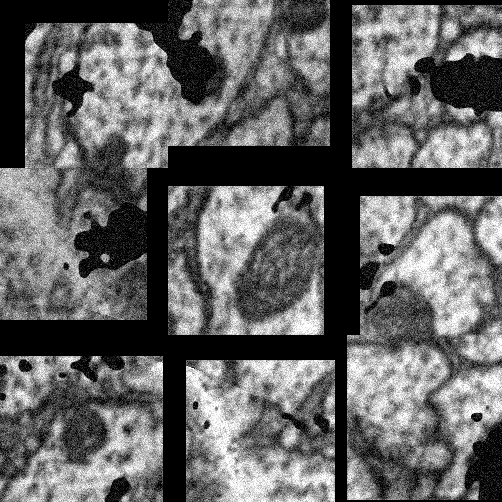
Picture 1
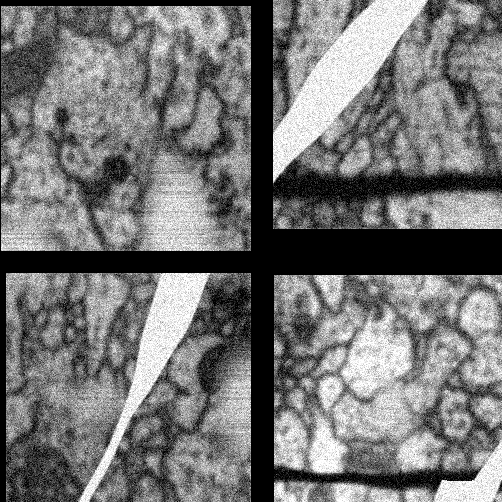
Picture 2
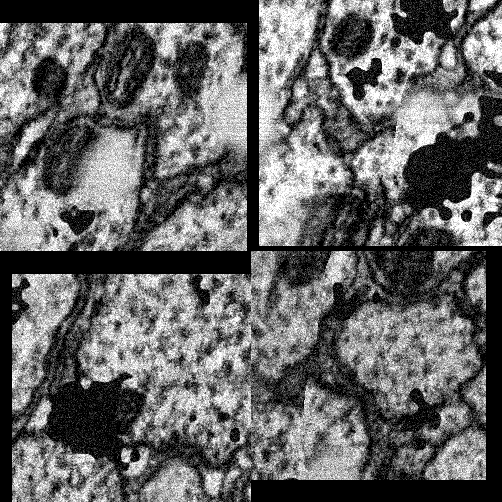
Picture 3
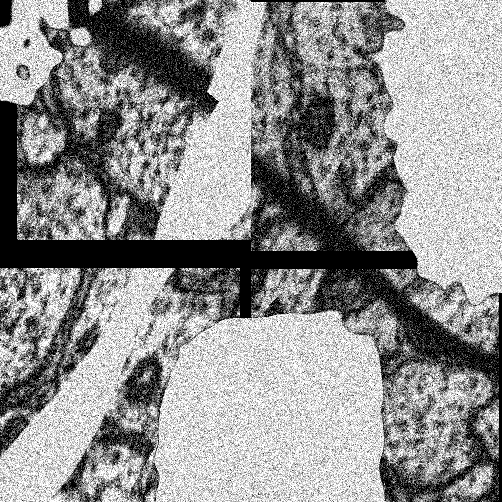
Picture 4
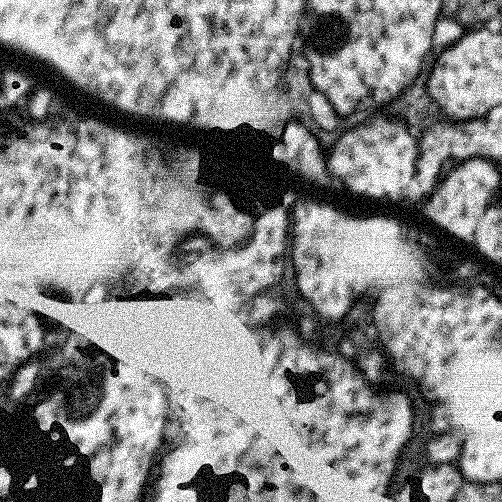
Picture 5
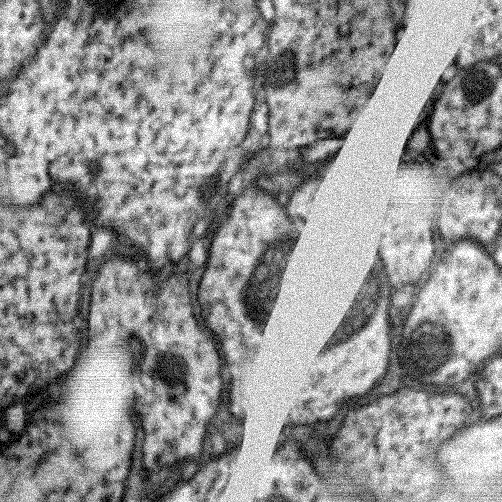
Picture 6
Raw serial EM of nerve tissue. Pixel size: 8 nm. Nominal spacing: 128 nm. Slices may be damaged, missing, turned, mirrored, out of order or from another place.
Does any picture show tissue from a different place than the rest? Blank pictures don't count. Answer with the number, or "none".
2

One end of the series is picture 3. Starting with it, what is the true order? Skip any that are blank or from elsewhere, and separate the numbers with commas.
3, 5, 1, 4, 6

